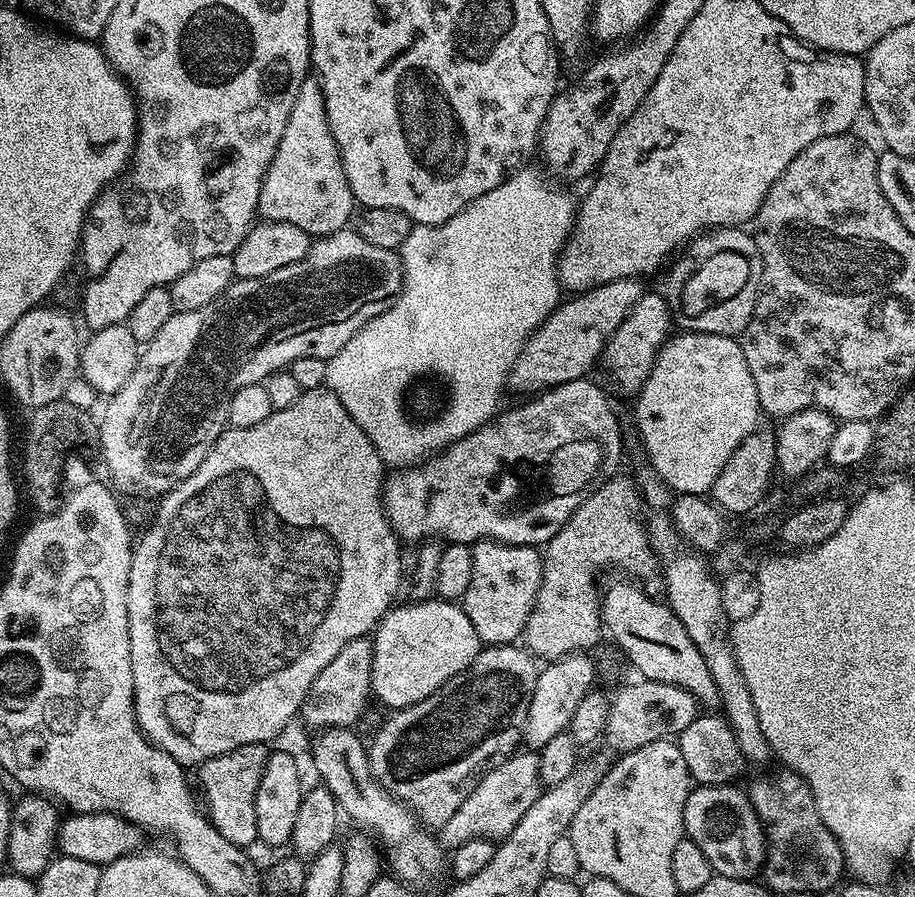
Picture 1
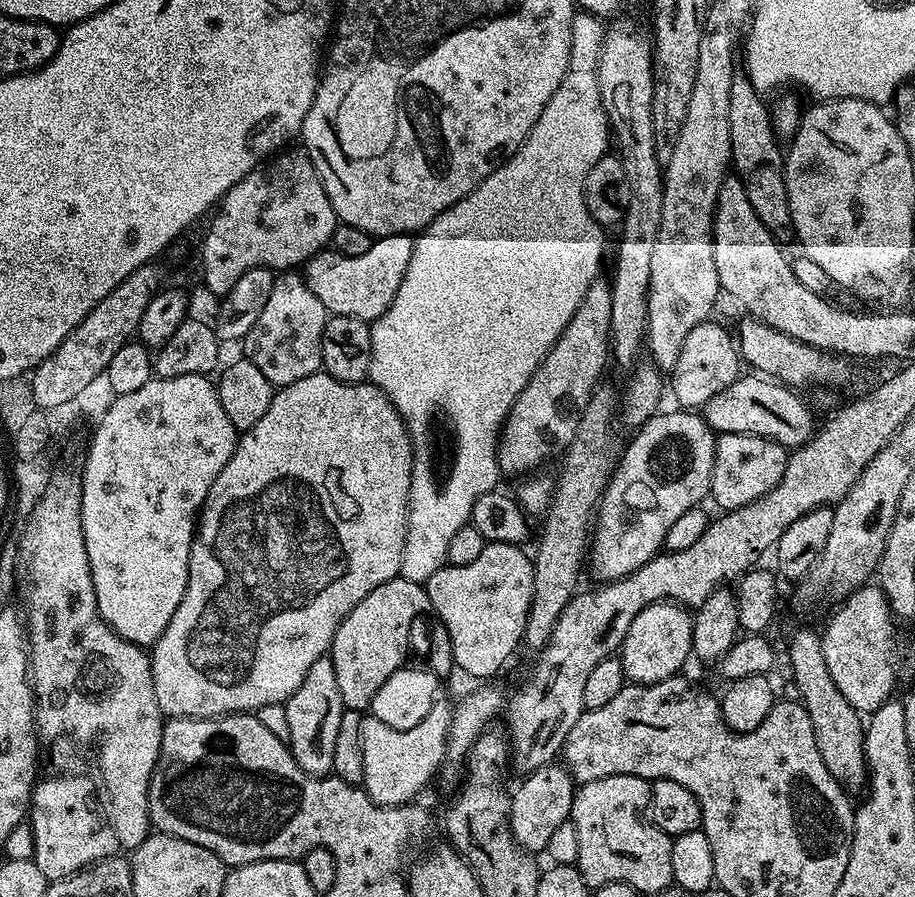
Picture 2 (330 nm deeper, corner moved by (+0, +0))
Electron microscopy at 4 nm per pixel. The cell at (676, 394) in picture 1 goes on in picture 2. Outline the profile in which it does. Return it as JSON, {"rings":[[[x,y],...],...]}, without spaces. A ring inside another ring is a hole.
{"rings":[[[729,432],[717,435],[710,500],[720,510],[731,510],[762,498],[774,490],[774,486],[778,486],[786,470],[788,457],[789,453],[783,446],[761,436],[743,436]]]}

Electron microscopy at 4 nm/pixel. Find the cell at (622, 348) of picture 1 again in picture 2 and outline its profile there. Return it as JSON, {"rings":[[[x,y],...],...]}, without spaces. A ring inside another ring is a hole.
{"rings":[[[712,318],[703,320],[701,324],[694,326],[694,330],[690,330],[690,334],[686,334],[686,342],[682,342],[682,354],[678,354],[676,367],[671,369],[670,392],[676,395],[676,400],[680,403],[677,405],[681,409],[703,409],[704,404],[710,402],[710,398],[714,398],[714,394],[722,394],[722,390],[726,390],[726,386],[730,386],[742,375],[742,357],[733,333],[731,336],[722,325],[715,324],[714,321],[715,319]]]}

